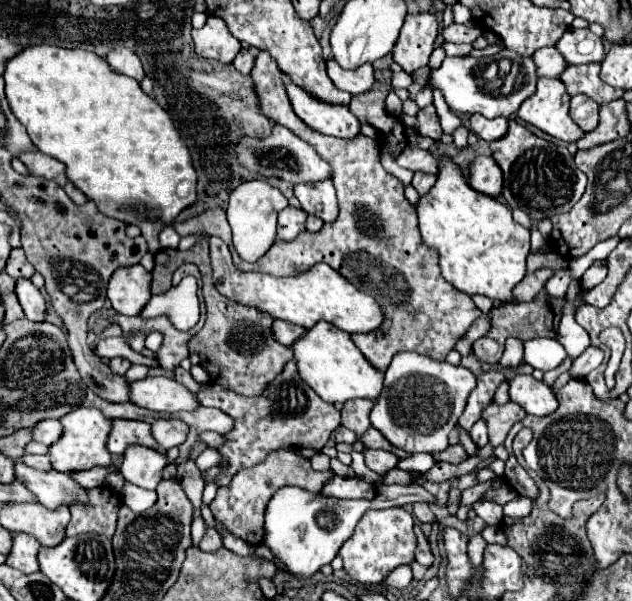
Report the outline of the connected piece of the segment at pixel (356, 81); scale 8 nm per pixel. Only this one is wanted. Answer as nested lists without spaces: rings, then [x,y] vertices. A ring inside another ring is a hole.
[[[328,59],[328,75],[338,89],[348,91],[350,95],[358,95],[374,85],[374,71],[372,71],[370,63],[354,69],[354,71],[346,71],[334,59]]]

